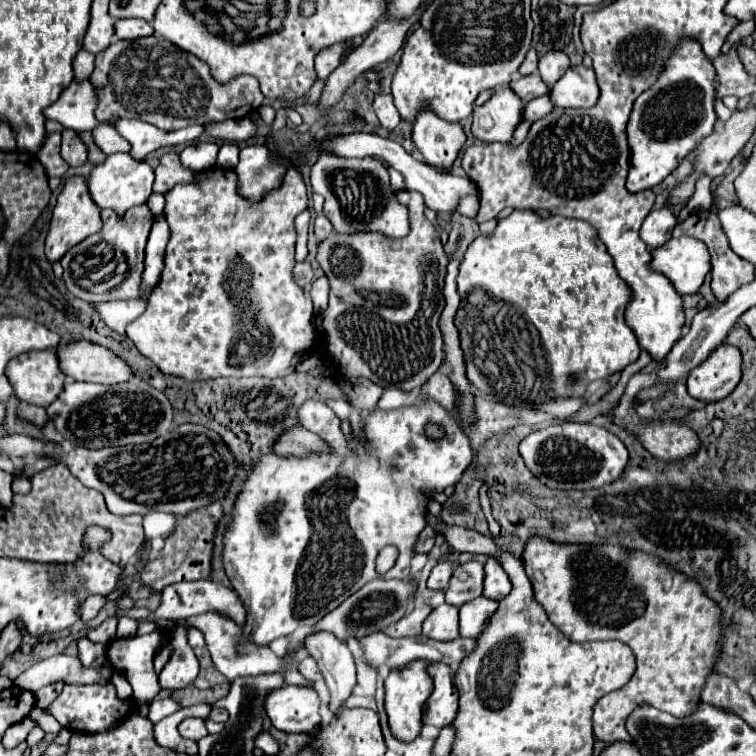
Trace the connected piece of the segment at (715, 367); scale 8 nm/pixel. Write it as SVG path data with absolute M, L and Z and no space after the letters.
M721 343L711 355L691 369L687 377L687 391L701 401L719 401L727 397L741 381L741 351L727 343Z

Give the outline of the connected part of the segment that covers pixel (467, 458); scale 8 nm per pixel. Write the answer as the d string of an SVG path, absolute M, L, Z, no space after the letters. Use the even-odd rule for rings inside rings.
M423 399L421 403L391 411L375 409L365 415L365 445L359 445L357 435L347 437L341 431L341 419L321 401L303 401L297 411L297 421L303 429L319 435L329 445L329 453L313 453L307 457L259 457L235 497L233 517L223 535L223 567L247 611L241 631L245 639L259 647L269 647L271 641L291 635L297 627L313 627L319 619L337 609L339 603L351 597L351 593L357 593L365 583L381 577L375 571L375 559L385 545L395 545L399 549L397 563L385 573L385 579L409 579L415 543L427 525L425 513L429 499L433 493L457 485L473 459L469 437L455 417L433 399ZM427 423L443 425L445 437L441 441L427 439L423 433Z

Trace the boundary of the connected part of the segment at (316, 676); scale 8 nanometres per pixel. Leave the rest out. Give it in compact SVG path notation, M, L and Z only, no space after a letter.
M305 657L301 663L299 663L299 673L305 677L305 679L309 679L309 681L313 681L313 683L317 683L317 681L321 681L323 679L323 675L321 675L321 671L319 671L319 665L317 665L317 661L313 659L313 657Z

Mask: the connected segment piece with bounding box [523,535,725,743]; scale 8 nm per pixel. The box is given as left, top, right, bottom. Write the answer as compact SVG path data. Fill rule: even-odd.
M533 535L525 543L523 551L525 571L533 583L535 599L545 609L549 621L571 641L603 641L619 639L629 645L637 657L637 671L631 681L603 695L593 711L595 737L613 741L631 741L625 729L627 717L641 705L653 705L659 711L671 713L673 717L689 717L701 703L701 689L707 677L715 669L715 661L721 655L723 619L721 607L705 595L703 585L697 579L689 579L683 573L671 569L659 557L645 551L631 551L615 543L585 545L585 543L555 543L547 537Z

